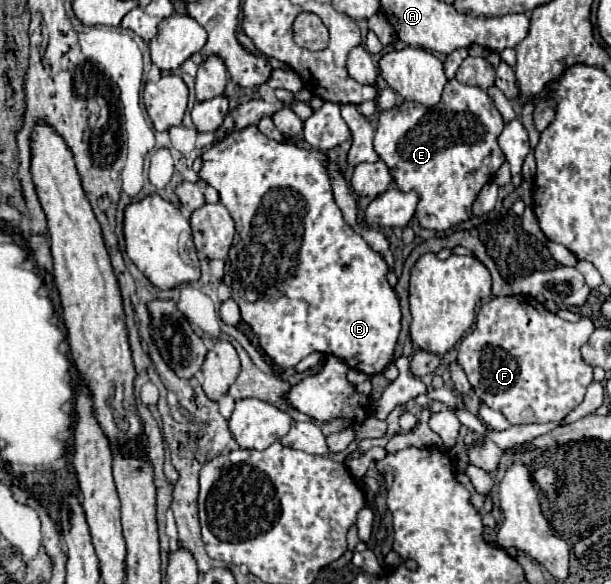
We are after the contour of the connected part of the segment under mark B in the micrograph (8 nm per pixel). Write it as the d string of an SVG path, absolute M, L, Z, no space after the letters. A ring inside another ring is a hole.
M246 126L238 132L232 132L230 136L226 136L224 140L216 142L210 150L206 150L202 154L202 168L200 168L200 178L204 182L208 182L212 188L218 190L220 194L220 202L228 208L228 212L232 214L236 228L238 228L238 236L240 242L236 242L226 258L226 266L224 266L224 278L222 282L226 282L226 286L230 288L230 298L240 306L242 312L242 320L250 324L252 332L258 336L260 340L260 348L262 352L280 368L294 368L302 358L306 358L312 352L322 352L322 354L332 354L338 356L348 368L364 372L368 376L380 374L388 368L388 364L392 362L392 354L396 348L396 340L400 334L400 304L398 298L394 294L394 290L390 288L386 274L388 274L388 266L386 260L380 252L372 250L366 240L356 234L342 218L340 208L334 202L334 194L332 194L332 180L328 174L328 160L332 160L330 154L320 152L320 150L312 150L312 148L300 148L288 142L276 142L268 136L264 136L256 126ZM270 284L288 284L288 294L280 294L278 298L264 298L264 288Z

